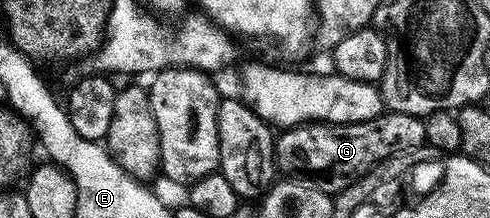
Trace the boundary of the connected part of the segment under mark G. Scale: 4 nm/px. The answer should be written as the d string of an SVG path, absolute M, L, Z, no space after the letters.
M385 110L384 114L370 121L357 123L318 123L315 121L301 123L298 127L281 130L275 136L276 170L285 179L293 179L302 185L310 185L310 189L318 189L334 197L339 191L348 187L349 181L361 179L372 167L377 167L381 161L388 159L391 155L401 155L404 151L425 146L425 137L426 129L421 116L390 110Z

